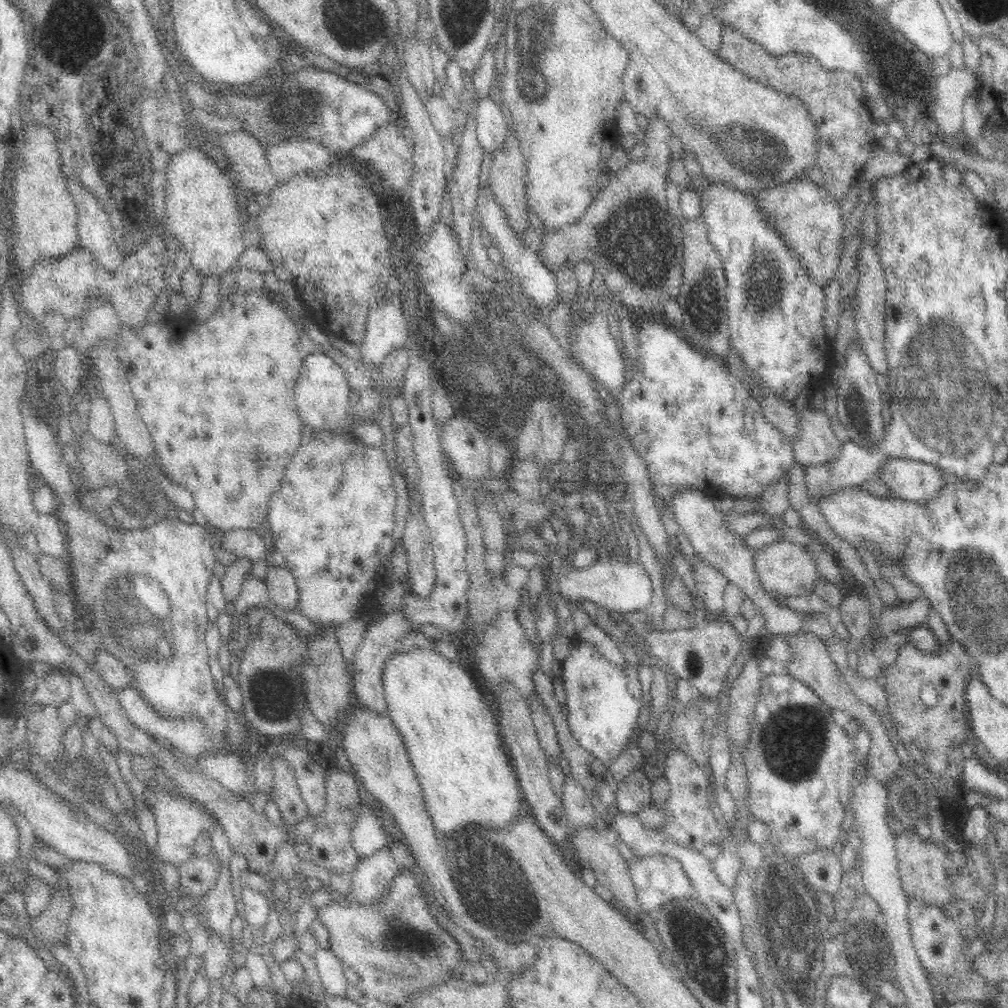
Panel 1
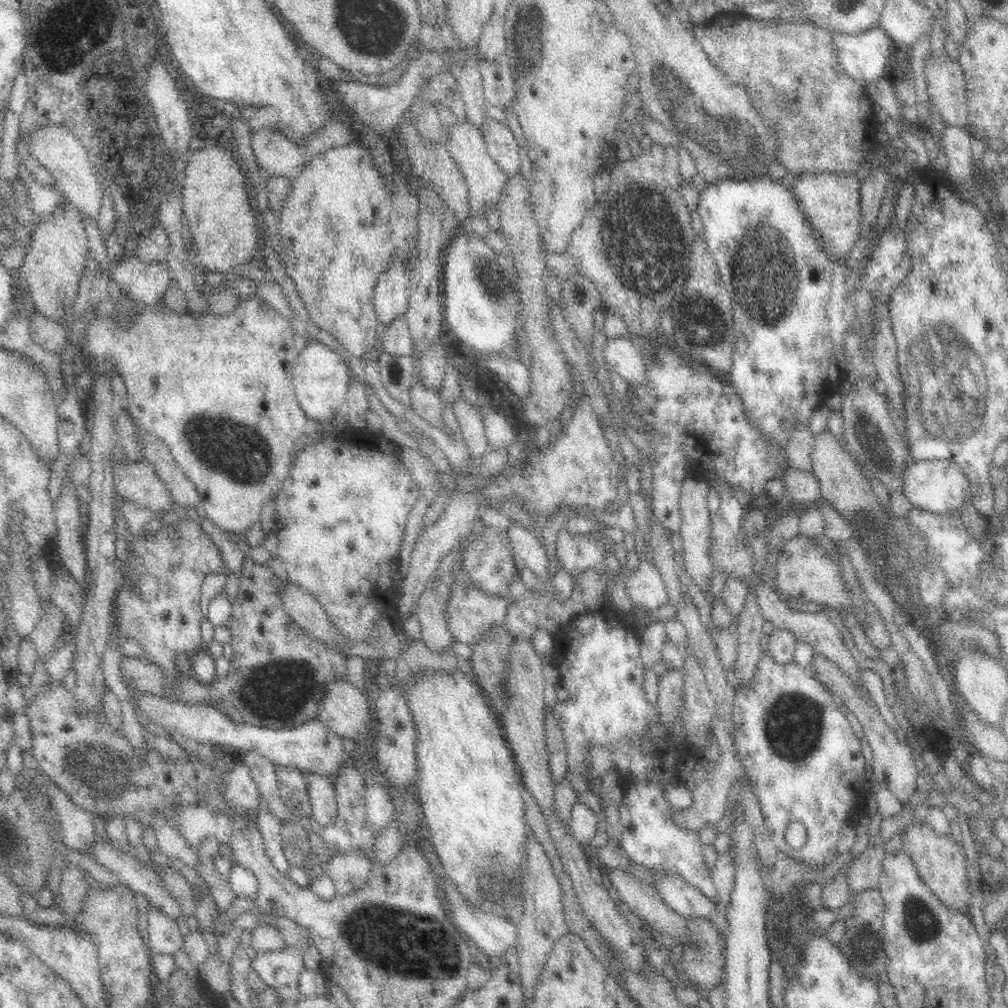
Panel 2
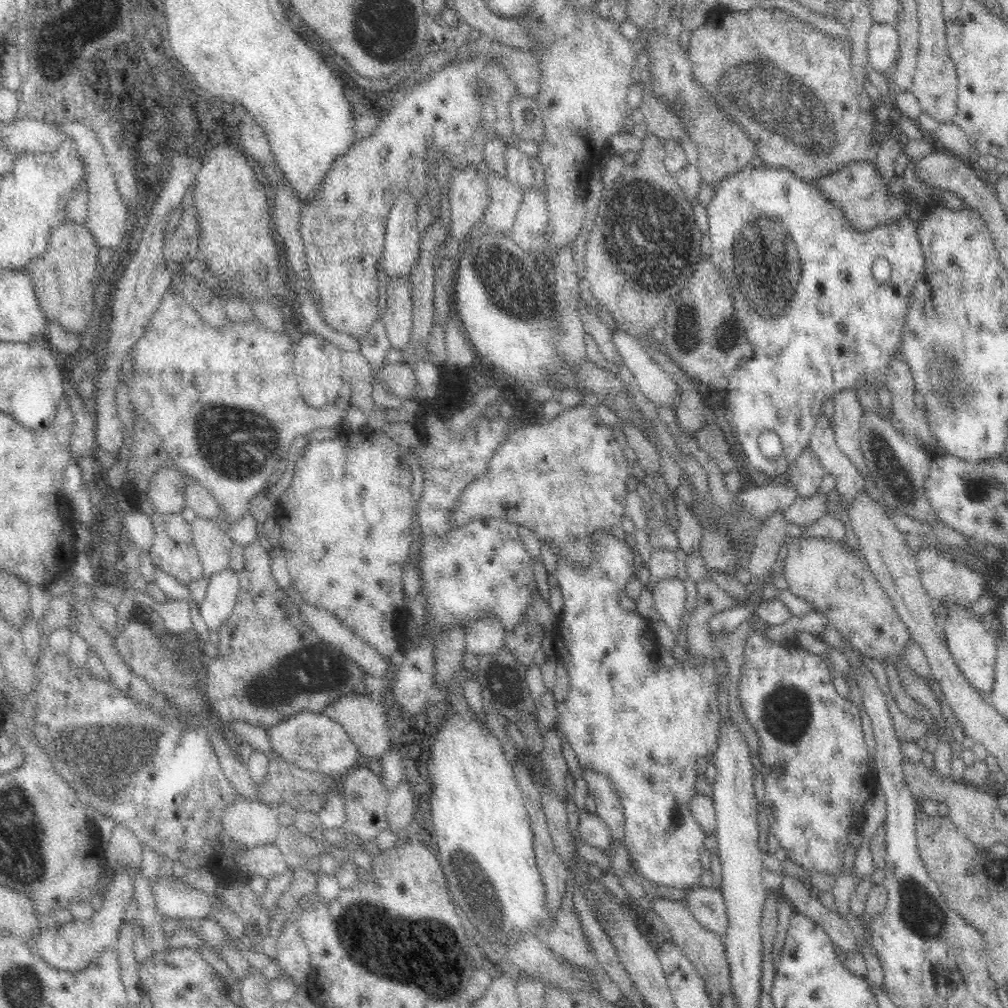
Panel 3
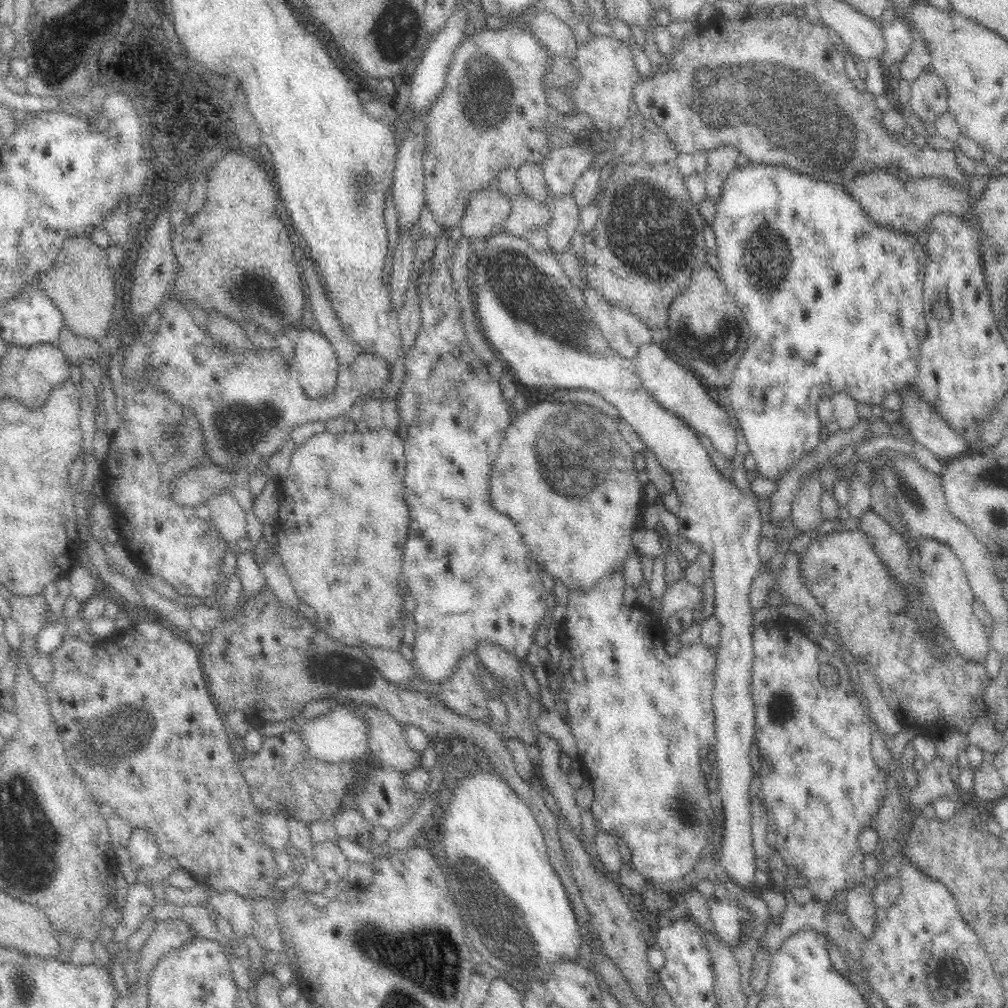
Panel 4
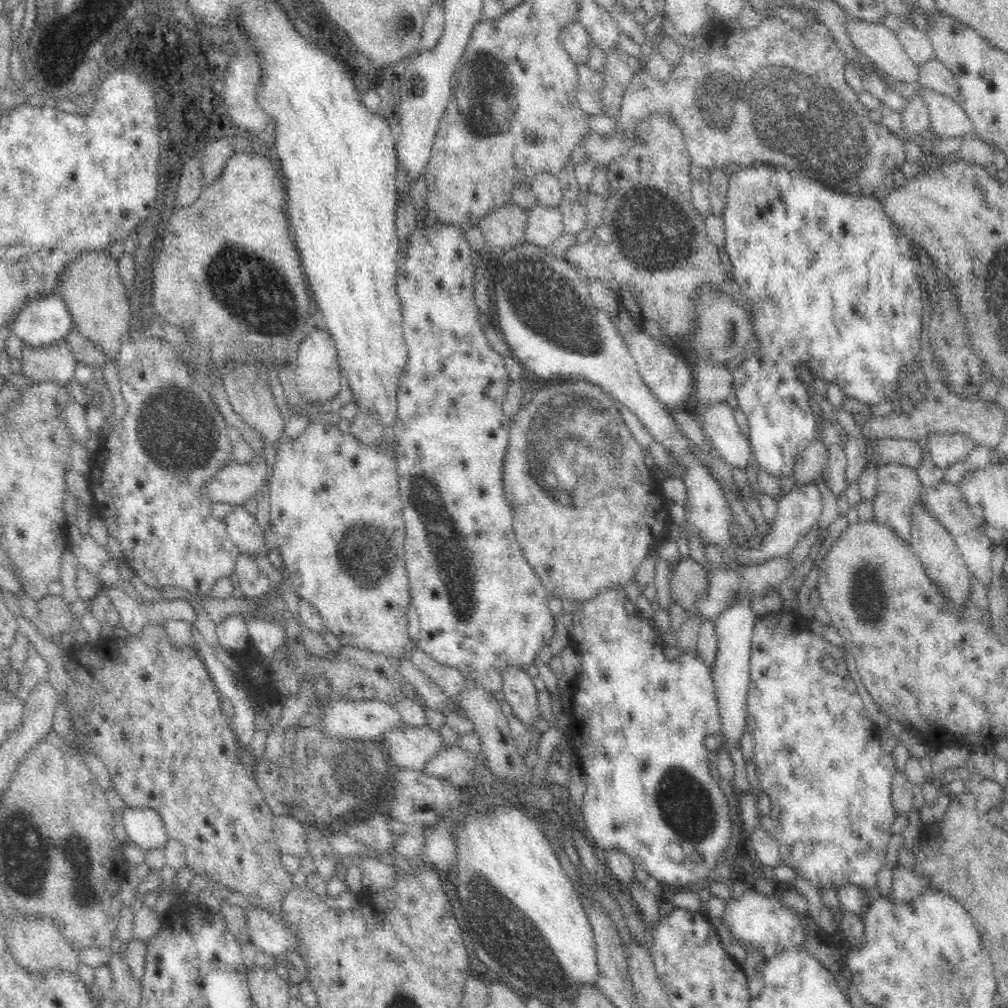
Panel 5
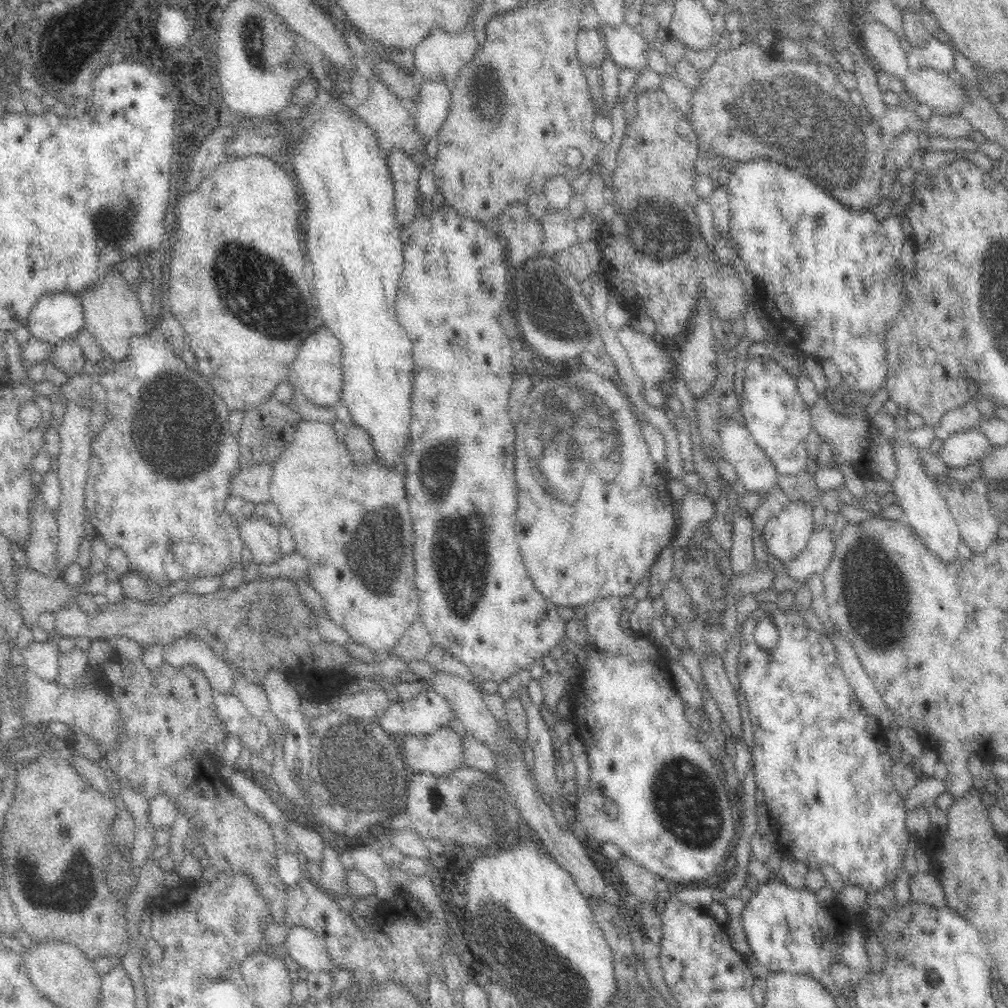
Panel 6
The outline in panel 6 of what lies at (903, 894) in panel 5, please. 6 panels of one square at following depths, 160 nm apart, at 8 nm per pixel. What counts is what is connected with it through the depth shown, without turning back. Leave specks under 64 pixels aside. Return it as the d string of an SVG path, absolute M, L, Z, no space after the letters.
M930 872L917 873L907 881L910 885L911 901L932 905L938 909L948 906L940 882Z

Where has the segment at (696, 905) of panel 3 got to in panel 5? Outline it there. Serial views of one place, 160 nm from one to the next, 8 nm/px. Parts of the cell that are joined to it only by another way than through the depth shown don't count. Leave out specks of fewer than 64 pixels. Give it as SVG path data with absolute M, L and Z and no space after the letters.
M750 885L742 895L733 897L727 902L726 911L721 919L734 940L761 948L767 956L766 960L786 948L804 946L801 914L780 904L778 895L777 892L776 896L763 896Z

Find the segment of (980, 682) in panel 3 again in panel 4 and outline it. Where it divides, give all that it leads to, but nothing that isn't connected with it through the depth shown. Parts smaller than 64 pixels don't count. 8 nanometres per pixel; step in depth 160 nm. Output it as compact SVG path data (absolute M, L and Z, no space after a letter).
M922 539L919 551L914 557L915 562L922 569L923 589L928 602L932 605L932 613L939 622L938 626L942 628L944 638L949 640L951 648L954 648L965 662L984 665L991 650L989 630L974 616L971 605L973 592L960 559L950 547L936 539Z

